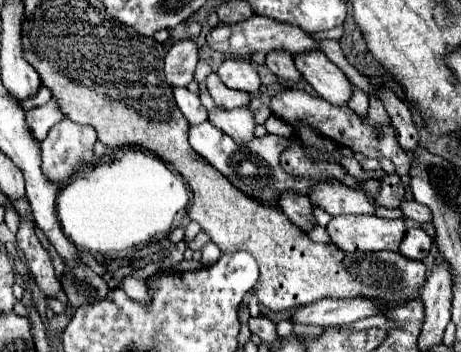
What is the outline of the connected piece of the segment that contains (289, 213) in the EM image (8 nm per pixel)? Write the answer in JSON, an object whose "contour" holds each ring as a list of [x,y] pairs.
{"contour":[[[288,193],[288,195],[282,195],[282,199],[280,199],[280,211],[302,231],[312,231],[316,225],[312,209],[314,209],[314,205],[310,203],[310,199],[306,195]]]}

